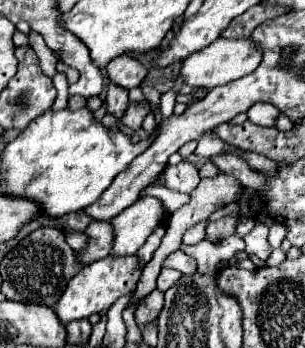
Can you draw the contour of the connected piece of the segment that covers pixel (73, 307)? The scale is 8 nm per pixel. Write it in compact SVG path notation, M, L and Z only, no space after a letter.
M136 254L132 256L106 256L102 260L96 260L88 264L84 270L80 270L66 286L64 294L60 296L56 308L58 318L62 324L68 324L70 320L76 318L88 318L94 312L104 312L108 310L120 296L132 294L136 290L136 284L142 276L142 262Z

